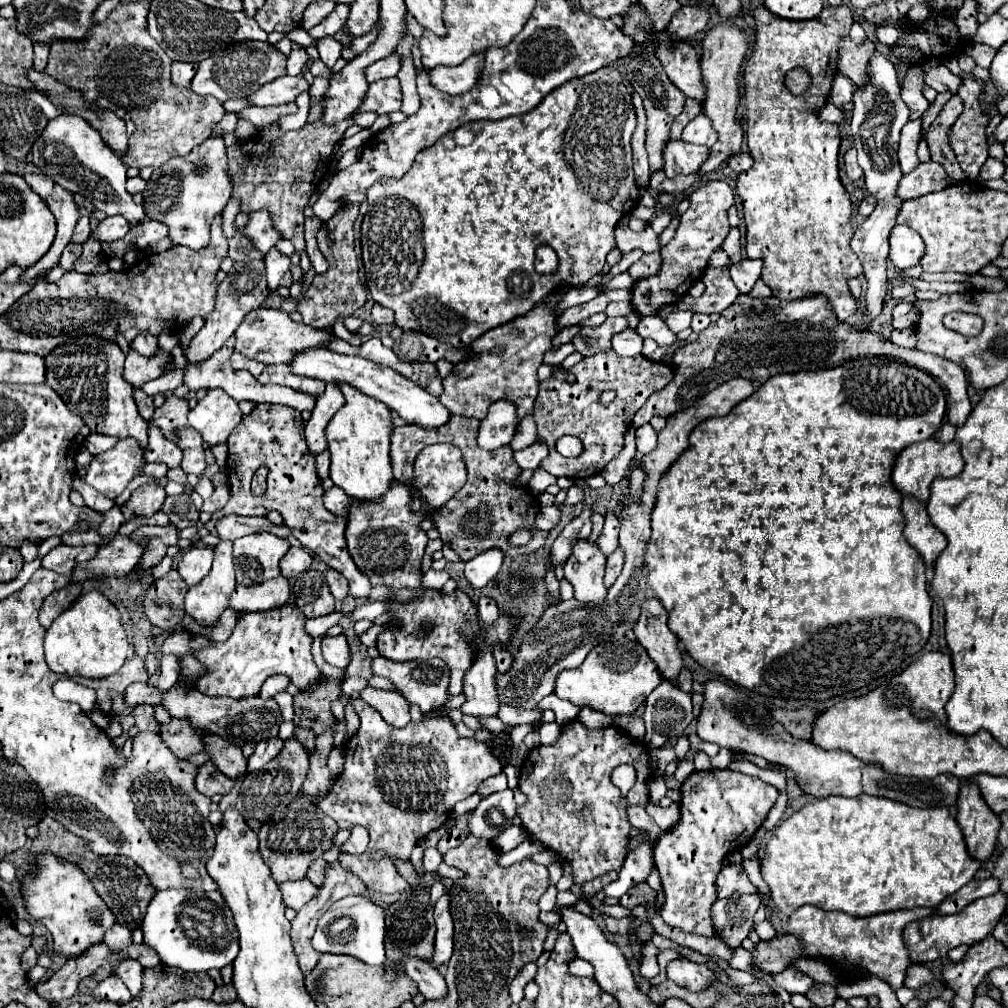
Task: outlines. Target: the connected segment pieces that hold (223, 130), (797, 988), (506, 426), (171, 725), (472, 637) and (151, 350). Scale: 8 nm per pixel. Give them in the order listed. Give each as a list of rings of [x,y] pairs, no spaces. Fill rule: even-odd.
[[[235,112],[225,114],[225,116],[213,126],[213,134],[211,134],[211,136],[225,136],[225,134],[229,134],[229,132],[235,132],[237,120],[239,120],[239,116],[237,116]]]
[[[793,966],[781,974],[773,974],[773,978],[789,994],[807,994],[807,990],[813,986],[813,980],[807,974],[803,974],[799,968],[793,968]]]
[[[493,402],[479,426],[479,448],[497,450],[499,446],[507,446],[515,436],[515,422],[519,420],[515,418],[513,402]]]
[[[171,718],[167,724],[159,724],[159,736],[163,744],[179,758],[179,760],[189,760],[189,756],[199,754],[205,750],[203,738],[207,732],[197,730],[191,726],[189,720],[179,720]]]
[[[477,632],[465,634],[465,638],[475,646],[475,662],[463,676],[463,694],[467,696],[467,702],[461,710],[471,716],[497,716],[499,698],[495,688],[495,658]]]
[[[139,334],[133,342],[129,342],[129,346],[143,356],[153,356],[157,352],[157,338],[153,334]]]

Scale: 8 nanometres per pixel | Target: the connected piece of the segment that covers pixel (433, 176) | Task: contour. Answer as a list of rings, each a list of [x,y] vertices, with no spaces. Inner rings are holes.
[[[605,66],[603,70],[597,70],[595,74],[585,74],[583,78],[573,78],[571,82],[565,82],[563,86],[559,86],[559,90],[553,90],[551,94],[547,94],[547,98],[543,98],[543,102],[541,102],[537,108],[533,108],[531,112],[527,112],[527,114],[523,114],[523,116],[511,116],[511,118],[503,118],[503,120],[479,120],[479,122],[475,122],[473,126],[475,126],[475,132],[463,127],[455,130],[453,138],[456,146],[453,146],[453,148],[447,148],[447,146],[445,146],[445,140],[447,140],[447,138],[441,138],[441,140],[435,142],[433,146],[421,150],[421,152],[417,154],[417,160],[415,160],[413,168],[411,168],[403,178],[399,178],[399,180],[379,180],[379,182],[375,182],[375,184],[369,188],[369,192],[367,192],[369,212],[365,214],[363,226],[361,226],[363,266],[365,266],[367,288],[369,288],[369,292],[371,292],[371,298],[373,298],[377,304],[381,304],[381,306],[385,306],[385,308],[391,308],[391,310],[395,312],[395,324],[397,324],[401,330],[423,332],[423,334],[427,334],[427,336],[431,336],[431,338],[435,338],[435,340],[439,340],[439,342],[447,342],[447,344],[453,344],[453,346],[469,346],[471,342],[475,342],[475,338],[479,338],[479,334],[485,334],[487,330],[491,330],[491,328],[495,328],[495,326],[501,326],[503,322],[511,322],[511,318],[515,318],[515,316],[519,316],[519,314],[527,314],[527,310],[531,310],[531,306],[537,306],[539,302],[547,302],[547,298],[549,298],[551,294],[555,294],[555,290],[559,290],[559,286],[565,286],[565,284],[567,284],[567,286],[573,286],[573,288],[585,286],[595,274],[599,274],[599,272],[603,270],[603,266],[605,266],[605,256],[615,248],[615,226],[617,226],[617,224],[637,206],[637,202],[639,202],[639,188],[637,188],[635,178],[633,178],[633,154],[631,154],[631,134],[633,134],[633,130],[635,130],[635,112],[633,112],[633,104],[631,104],[631,94],[629,94],[629,90],[627,90],[627,86],[625,86],[625,82],[623,82],[623,76],[619,74],[617,68]],[[543,244],[551,246],[551,248],[557,252],[557,256],[559,256],[559,268],[557,268],[557,272],[551,274],[551,276],[541,276],[541,274],[533,272],[535,250],[537,250],[539,246],[543,246]]]

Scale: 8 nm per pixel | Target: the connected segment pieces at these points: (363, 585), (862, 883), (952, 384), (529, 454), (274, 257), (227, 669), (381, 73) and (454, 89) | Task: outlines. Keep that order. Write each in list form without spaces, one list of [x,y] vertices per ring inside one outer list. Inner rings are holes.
[[[257,404],[245,420],[247,422],[239,422],[239,426],[231,432],[227,440],[229,446],[227,478],[231,486],[231,498],[225,504],[225,508],[219,510],[219,516],[225,514],[267,516],[271,510],[281,512],[285,524],[293,530],[293,536],[303,544],[303,548],[317,554],[329,568],[335,568],[325,572],[327,584],[335,600],[345,600],[349,596],[349,586],[353,598],[369,598],[373,586],[369,578],[355,566],[347,550],[345,542],[347,520],[331,514],[323,506],[323,486],[321,478],[315,472],[315,454],[307,450],[307,442],[303,438],[305,422],[301,418],[301,412],[277,404]],[[261,466],[269,468],[267,492],[263,496],[253,496],[249,484],[255,470]]]
[[[827,796],[823,800],[817,802],[809,802],[805,804],[801,810],[797,810],[795,814],[791,814],[787,820],[783,820],[779,824],[779,828],[773,830],[767,846],[765,846],[765,856],[761,862],[761,876],[763,880],[769,884],[771,888],[771,900],[773,906],[791,916],[799,906],[803,904],[811,904],[817,906],[821,910],[841,910],[845,914],[851,916],[873,916],[873,914],[881,914],[881,912],[893,912],[893,910],[909,910],[909,908],[917,908],[917,906],[925,906],[925,908],[935,908],[939,902],[943,902],[947,896],[955,894],[961,886],[965,886],[967,882],[973,880],[975,872],[981,868],[981,862],[971,858],[967,852],[967,844],[963,838],[961,828],[957,826],[957,808],[955,806],[943,806],[943,808],[911,808],[905,806],[901,802],[895,800],[887,800],[887,798],[879,798],[879,796],[861,796],[861,798],[845,798],[845,796]]]
[[[737,296],[737,300],[721,314],[721,318],[715,324],[709,324],[709,328],[703,330],[693,344],[687,344],[685,348],[679,348],[675,352],[675,378],[665,386],[665,390],[655,392],[645,402],[645,406],[633,418],[633,426],[639,428],[653,416],[669,418],[679,410],[695,406],[699,398],[703,398],[703,394],[711,392],[715,386],[721,386],[723,382],[727,382],[727,378],[747,378],[755,384],[763,384],[765,380],[781,372],[825,370],[835,368],[847,360],[869,356],[895,356],[897,360],[903,360],[935,376],[935,380],[949,394],[949,422],[957,428],[965,424],[971,412],[971,402],[967,396],[965,370],[955,362],[947,362],[947,358],[925,354],[921,350],[907,350],[895,346],[889,340],[883,340],[875,332],[841,324],[823,296],[801,298],[793,302],[785,302],[773,296],[763,300]]]
[[[535,442],[533,446],[515,452],[515,462],[517,462],[523,470],[527,470],[527,468],[535,470],[535,468],[541,464],[541,460],[547,458],[547,454],[549,454],[549,450],[547,450],[545,442]]]
[[[275,246],[271,248],[271,254],[265,256],[265,270],[267,270],[267,282],[271,290],[277,290],[279,280],[283,278],[283,274],[289,270],[291,266],[291,258],[281,254]]]
[[[285,604],[281,608],[273,608],[273,610],[267,610],[267,612],[245,612],[235,630],[233,630],[233,636],[227,640],[227,642],[213,642],[209,644],[207,648],[203,648],[201,652],[191,652],[187,642],[189,642],[189,632],[181,630],[181,632],[173,632],[165,638],[163,642],[163,654],[175,654],[177,658],[185,656],[185,654],[193,654],[199,662],[203,662],[209,670],[207,676],[199,678],[197,686],[199,686],[199,692],[207,694],[207,696],[229,696],[229,698],[245,698],[245,696],[257,696],[263,682],[267,680],[267,676],[271,674],[289,674],[293,684],[301,690],[305,690],[315,678],[319,678],[319,668],[317,664],[313,662],[313,656],[311,656],[311,642],[313,638],[305,632],[305,616],[303,612],[295,606],[295,604]]]
[[[391,54],[379,62],[375,62],[373,66],[367,68],[367,82],[375,82],[375,80],[381,80],[381,78],[391,78],[391,76],[397,76],[401,68],[401,56],[399,54]]]
[[[483,52],[473,54],[459,66],[435,66],[429,70],[431,84],[451,96],[469,92],[477,84],[477,76],[483,70]]]

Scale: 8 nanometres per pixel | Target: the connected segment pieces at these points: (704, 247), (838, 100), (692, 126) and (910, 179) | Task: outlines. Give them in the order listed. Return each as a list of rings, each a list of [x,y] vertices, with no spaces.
[[[717,180],[701,186],[689,196],[689,200],[691,206],[681,216],[681,226],[677,228],[675,238],[661,248],[661,270],[655,276],[637,280],[631,286],[631,306],[639,316],[653,316],[659,312],[657,308],[665,304],[675,304],[681,296],[685,296],[693,282],[703,276],[703,268],[707,266],[711,252],[719,248],[729,234],[727,210],[733,206],[733,190],[727,182]]]
[[[837,74],[835,76],[835,82],[833,82],[833,88],[831,88],[831,94],[829,94],[829,100],[837,108],[851,112],[853,110],[853,92],[855,92],[853,82],[849,78]]]
[[[699,114],[695,120],[691,120],[685,126],[681,140],[689,142],[689,144],[705,144],[711,148],[717,142],[717,134],[715,134],[709,118],[705,114]]]
[[[923,162],[913,172],[903,174],[897,196],[901,200],[913,200],[919,196],[925,196],[935,190],[943,190],[949,186],[949,176],[945,174],[945,168],[937,162]]]

